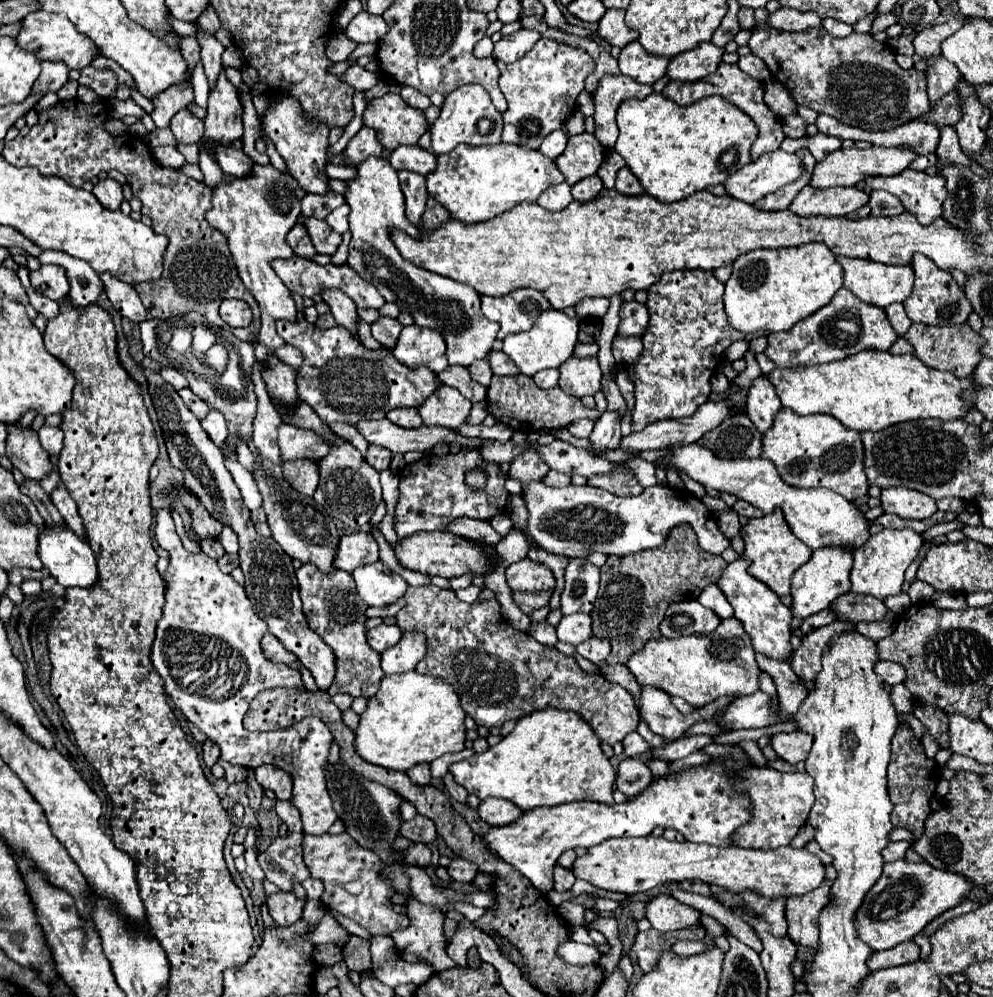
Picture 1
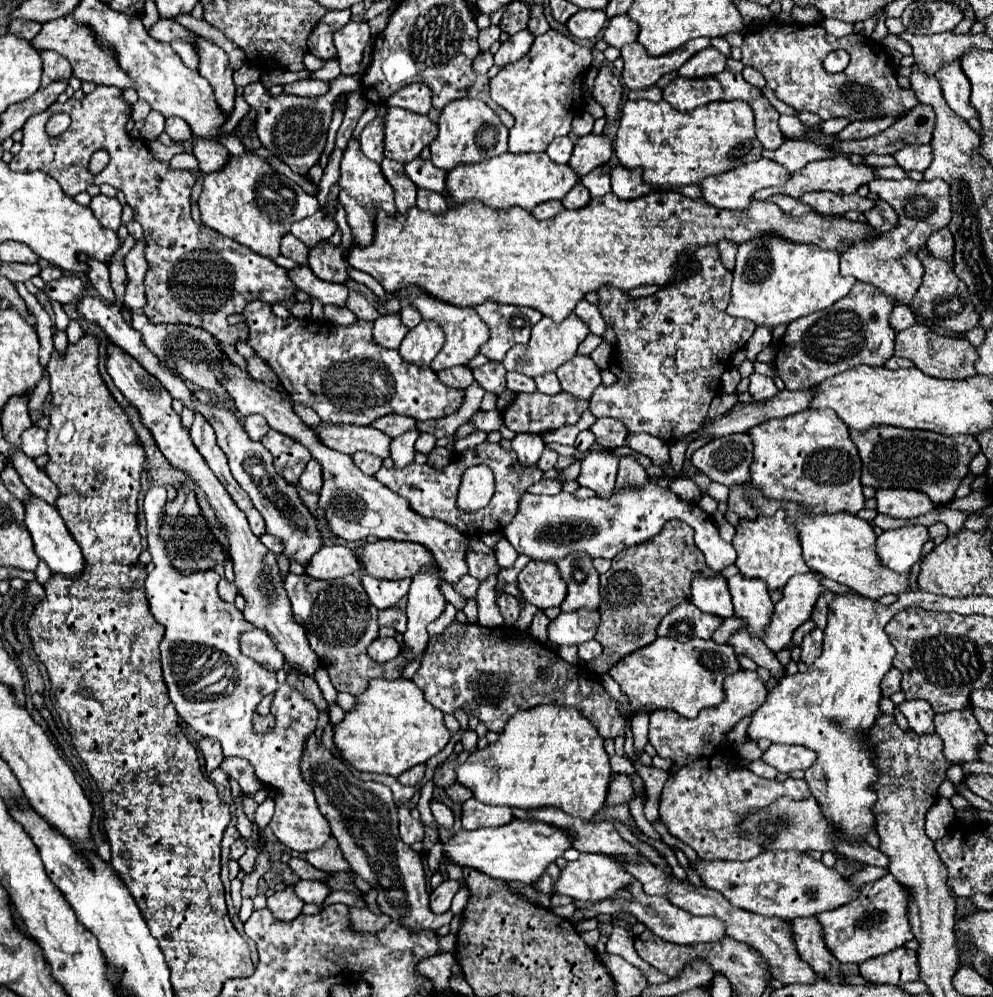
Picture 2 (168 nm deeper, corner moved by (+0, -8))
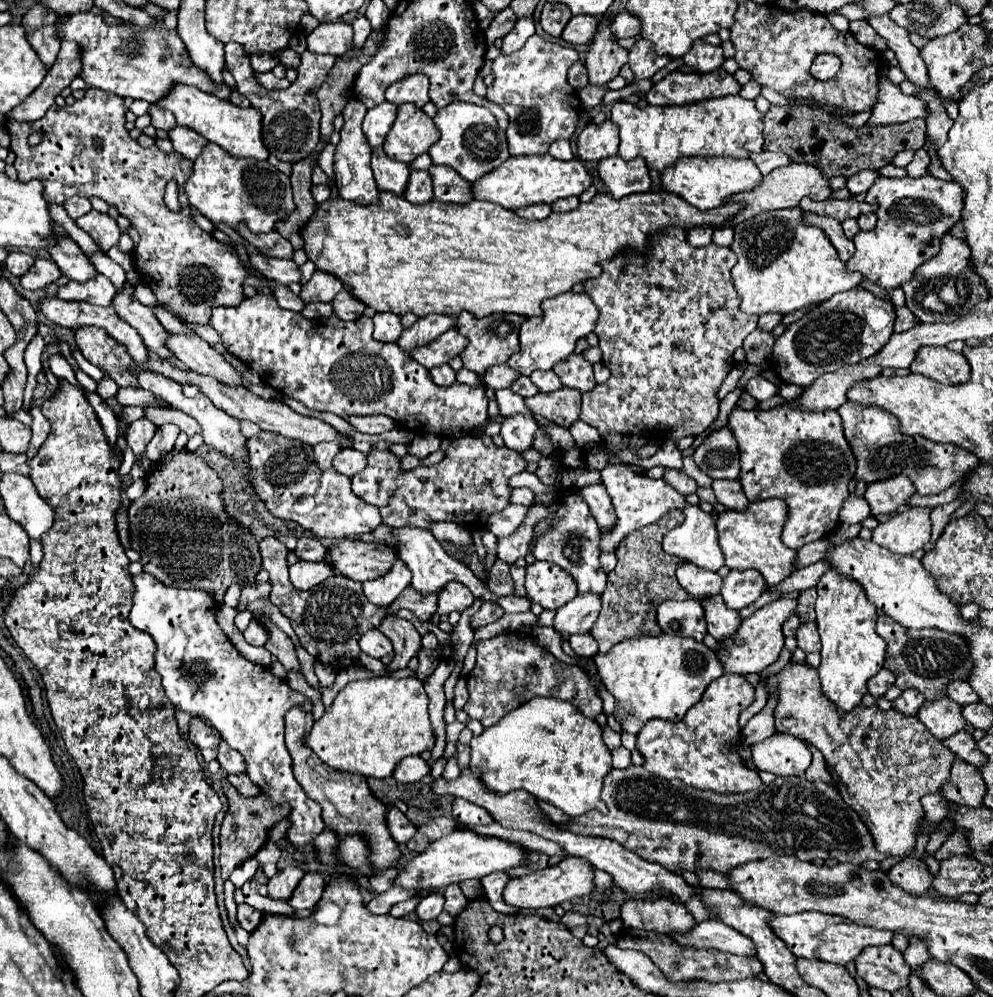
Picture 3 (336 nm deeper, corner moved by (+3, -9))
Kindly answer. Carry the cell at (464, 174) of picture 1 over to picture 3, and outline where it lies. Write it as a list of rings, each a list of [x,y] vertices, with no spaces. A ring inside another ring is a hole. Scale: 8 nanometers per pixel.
[[[522,155],[522,157],[510,157],[506,163],[502,163],[492,173],[484,175],[480,181],[476,181],[474,187],[474,199],[490,201],[496,205],[502,205],[504,209],[520,209],[536,203],[554,203],[562,197],[580,195],[592,185],[592,177],[582,161],[558,161],[552,155]]]

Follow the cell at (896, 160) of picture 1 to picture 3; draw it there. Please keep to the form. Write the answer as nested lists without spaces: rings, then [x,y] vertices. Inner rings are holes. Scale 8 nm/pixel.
[[[790,163],[790,165],[774,169],[774,173],[764,175],[762,177],[762,185],[756,185],[754,189],[746,191],[746,193],[738,193],[738,195],[730,197],[730,201],[742,201],[742,203],[746,203],[746,207],[738,215],[734,215],[730,221],[726,221],[726,225],[720,225],[720,227],[734,227],[740,221],[750,219],[750,217],[754,217],[756,213],[762,213],[762,211],[798,207],[802,197],[810,197],[812,201],[824,201],[824,199],[828,199],[830,193],[832,193],[832,189],[828,187],[828,179],[824,179],[822,173],[818,169],[814,169],[814,165]]]

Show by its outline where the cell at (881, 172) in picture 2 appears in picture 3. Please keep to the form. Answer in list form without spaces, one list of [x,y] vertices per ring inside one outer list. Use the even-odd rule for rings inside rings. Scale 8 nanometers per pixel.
[[[862,171],[862,173],[856,173],[856,175],[852,175],[852,177],[846,179],[846,189],[852,195],[866,193],[876,179],[878,179],[878,173],[876,171]]]

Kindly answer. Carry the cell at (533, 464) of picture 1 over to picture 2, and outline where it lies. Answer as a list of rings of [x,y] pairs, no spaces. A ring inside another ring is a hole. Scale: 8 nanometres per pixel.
[[[517,434],[513,440],[511,440],[511,448],[515,450],[517,458],[519,458],[519,464],[521,466],[535,466],[543,448],[545,448],[545,442],[539,434]]]

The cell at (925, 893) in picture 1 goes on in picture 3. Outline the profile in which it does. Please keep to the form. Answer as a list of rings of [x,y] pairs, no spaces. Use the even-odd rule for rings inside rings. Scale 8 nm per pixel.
[[[814,911],[796,913],[796,915],[772,915],[768,925],[796,957],[818,959],[826,963],[838,963],[838,965],[846,965],[848,961],[854,961],[856,955],[866,945],[886,945],[892,941],[892,933],[888,931],[878,931],[874,927],[860,927],[844,917],[824,915]]]

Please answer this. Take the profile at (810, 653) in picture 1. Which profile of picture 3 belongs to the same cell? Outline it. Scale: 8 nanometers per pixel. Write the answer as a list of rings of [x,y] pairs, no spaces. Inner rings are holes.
[[[814,621],[802,623],[796,631],[796,639],[798,639],[798,647],[804,649],[806,653],[820,651],[820,637],[818,637],[818,627]]]

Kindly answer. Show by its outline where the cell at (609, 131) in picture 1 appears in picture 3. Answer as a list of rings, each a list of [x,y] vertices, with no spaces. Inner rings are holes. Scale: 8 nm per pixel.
[[[608,11],[606,17],[602,17],[598,21],[596,35],[586,53],[584,65],[586,65],[588,79],[592,85],[608,83],[612,77],[618,75],[620,67],[626,65],[626,61],[628,61],[628,49],[620,47],[616,35],[610,31],[612,19],[614,19],[614,15],[612,15],[612,11]]]

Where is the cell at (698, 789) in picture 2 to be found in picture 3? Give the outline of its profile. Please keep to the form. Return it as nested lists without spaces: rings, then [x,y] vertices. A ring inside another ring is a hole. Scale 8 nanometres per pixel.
[[[722,675],[706,689],[702,701],[694,705],[684,721],[672,723],[664,719],[648,721],[636,735],[636,749],[644,757],[644,767],[658,777],[682,779],[686,785],[710,789],[718,793],[744,793],[762,787],[756,771],[746,769],[738,755],[740,725],[738,715],[754,701],[752,685],[738,675]]]

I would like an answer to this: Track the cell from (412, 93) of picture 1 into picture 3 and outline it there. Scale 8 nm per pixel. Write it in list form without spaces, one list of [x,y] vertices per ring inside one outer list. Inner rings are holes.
[[[412,73],[396,81],[386,89],[386,101],[394,105],[414,103],[416,107],[424,107],[428,99],[428,77],[422,73]]]

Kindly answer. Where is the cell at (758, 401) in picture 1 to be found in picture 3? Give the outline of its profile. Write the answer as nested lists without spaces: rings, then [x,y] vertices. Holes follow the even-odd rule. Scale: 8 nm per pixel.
[[[762,375],[758,377],[752,377],[748,383],[746,383],[746,393],[750,393],[752,397],[756,397],[758,401],[766,401],[770,399],[774,393],[778,393],[778,387],[774,383],[770,383],[768,379],[764,379]]]

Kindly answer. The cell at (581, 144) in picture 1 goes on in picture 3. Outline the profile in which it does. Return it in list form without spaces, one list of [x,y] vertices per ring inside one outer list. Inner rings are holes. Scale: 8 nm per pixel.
[[[606,119],[600,125],[588,123],[578,135],[578,155],[582,161],[600,161],[618,153],[618,127]]]

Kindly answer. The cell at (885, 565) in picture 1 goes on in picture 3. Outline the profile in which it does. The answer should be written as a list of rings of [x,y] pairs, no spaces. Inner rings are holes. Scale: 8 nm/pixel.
[[[912,507],[892,515],[874,529],[872,541],[902,555],[922,549],[930,541],[932,507]]]

